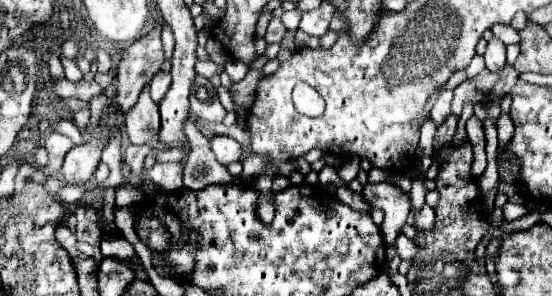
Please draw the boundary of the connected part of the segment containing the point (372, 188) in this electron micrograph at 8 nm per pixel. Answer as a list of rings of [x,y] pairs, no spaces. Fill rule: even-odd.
[[[388,181],[384,183],[368,183],[362,189],[364,201],[372,209],[382,209],[386,215],[386,231],[382,231],[386,245],[394,245],[400,229],[404,227],[408,213],[410,213],[410,197],[398,187]],[[400,223],[400,227],[396,227]]]

